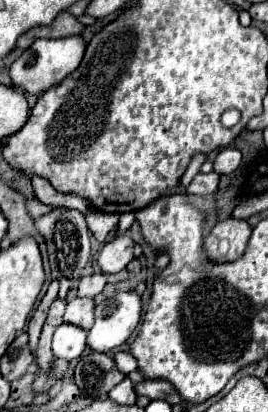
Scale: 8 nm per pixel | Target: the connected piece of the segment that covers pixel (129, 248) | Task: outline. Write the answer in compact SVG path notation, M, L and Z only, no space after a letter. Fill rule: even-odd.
M116 236L98 254L98 264L104 274L116 274L134 258L134 240L130 236Z

